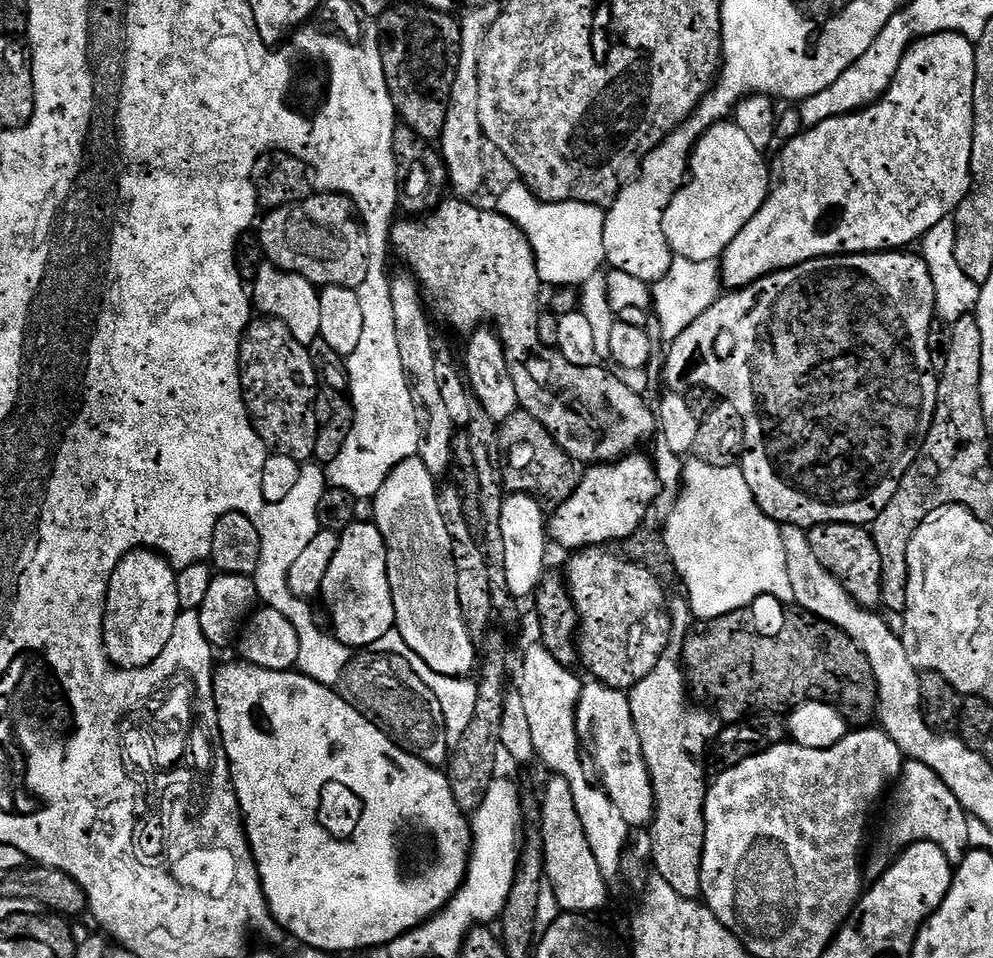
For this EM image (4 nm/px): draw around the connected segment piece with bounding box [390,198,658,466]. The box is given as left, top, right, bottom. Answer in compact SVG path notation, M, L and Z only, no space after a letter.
M451 198L451 199L452 200L442 201L441 204L438 205L436 209L433 210L433 208L432 208L431 211L429 211L427 214L421 215L419 218L406 218L406 219L410 219L410 220L403 220L403 218L400 218L400 219L397 219L395 221L395 223L393 223L393 225L392 225L392 235L390 237L391 251L394 253L394 256L395 256L394 251L396 251L397 258L400 259L401 262L404 263L405 266L409 268L409 269L407 269L407 271L409 273L411 273L411 275L414 277L414 279L419 287L419 291L422 293L423 299L426 301L427 311L429 313L431 313L431 315L433 317L435 317L435 315L436 315L437 318L440 319L442 323L449 324L449 326L452 327L454 331L464 332L463 334L471 334L471 333L475 332L477 328L487 325L490 322L491 327L494 329L496 335L500 339L501 347L504 348L504 362L505 362L506 366L508 367L508 376L510 377L510 379L512 379L512 390L513 390L513 392L516 393L517 405L519 405L519 407L521 409L528 411L534 417L534 419L536 419L538 421L538 423L541 423L542 426L545 427L546 431L548 431L548 433L553 436L553 438L556 440L558 446L560 446L562 448L562 450L565 451L565 453L569 456L569 458L572 462L575 462L577 465L578 465L578 463L584 464L583 466L591 466L594 464L607 464L609 462L615 462L629 454L635 453L637 451L637 449L639 449L636 447L638 447L639 444L642 443L643 440L646 439L647 436L651 434L651 432L654 432L654 429L657 427L657 424L658 424L657 413L655 411L653 411L653 409L651 412L651 410L648 409L647 402L644 401L642 397L640 397L641 393L639 391L637 391L637 389L633 388L631 383L629 383L629 381L627 379L619 380L619 378L615 376L615 374L617 375L617 373L615 371L612 371L613 373L607 372L606 369L600 368L601 366L597 366L596 364L591 364L590 366L574 366L574 362L566 362L566 358L562 358L562 354L560 352L556 351L555 347L549 346L547 343L544 343L541 341L540 332L537 331L537 329L536 329L536 321L538 319L538 307L536 308L536 291L538 291L538 290L541 291L542 285L536 275L536 259L534 258L534 256L532 254L532 247L530 246L528 239L525 238L524 232L521 231L521 229L519 227L517 227L516 224L510 222L510 218L506 218L498 210L492 209L492 212L491 212L491 210L488 208L479 208L478 205L472 204L472 203L476 203L476 202L469 202L467 199L464 199L464 198Z

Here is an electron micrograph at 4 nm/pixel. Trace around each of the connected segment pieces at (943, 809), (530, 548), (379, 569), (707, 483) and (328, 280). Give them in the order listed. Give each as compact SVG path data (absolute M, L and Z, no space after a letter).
M911 758L905 759L900 769L898 779L895 781L896 793L892 796L892 809L888 816L896 827L896 836L901 845L915 844L917 840L924 840L932 836L932 840L940 840L944 844L944 856L950 862L958 862L965 852L969 851L968 823L964 807L954 798L952 791L922 762Z
M520 490L505 495L501 508L502 542L505 544L504 586L512 598L531 597L539 587L544 569L544 544L546 545L546 512L540 509L537 497Z
M349 523L345 532L339 533L337 549L330 559L326 570L326 576L322 579L319 595L324 596L324 604L328 607L328 616L332 619L331 631L338 642L353 650L364 650L369 646L376 646L380 639L389 631L393 631L396 623L396 615L392 606L392 595L390 594L390 582L386 570L386 546L382 534L376 528L375 523L354 524Z
M695 458L689 459L689 464L684 468L684 485L680 488L680 497L676 500L676 505L668 512L668 521L664 524L662 535L664 544L668 547L668 553L672 559L672 564L676 568L676 576L684 579L684 588L688 591L688 604L692 607L692 612L697 617L697 621L713 620L719 616L725 616L726 613L732 612L735 608L743 608L758 599L759 596L773 596L779 600L787 601L790 596L788 586L788 571L786 570L786 554L782 546L782 538L776 521L767 516L761 508L756 507L754 494L750 494L750 486L746 486L746 478L742 474L739 466L710 466L706 462Z
M321 191L296 204L271 209L265 216L268 217L265 220L263 217L258 224L260 248L271 267L298 274L320 290L328 287L356 289L366 276L369 241L348 197L339 192Z

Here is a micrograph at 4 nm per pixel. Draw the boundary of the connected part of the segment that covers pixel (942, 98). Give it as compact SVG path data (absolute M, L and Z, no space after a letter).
M939 32L933 36L921 36L916 43L910 45L896 73L892 84L883 92L879 99L873 100L867 108L858 112L847 112L844 116L835 116L826 122L801 131L799 136L787 141L784 148L776 156L776 161L770 164L770 191L767 200L742 226L724 255L719 257L718 267L723 287L728 290L744 288L761 280L772 272L781 272L783 268L793 268L803 260L813 260L819 256L842 256L845 254L863 254L866 252L883 252L885 250L904 250L912 243L919 241L930 231L939 220L951 217L957 204L962 199L962 193L970 180L970 153L972 150L972 91L974 90L974 74L976 73L976 50L973 41L959 36L956 32Z

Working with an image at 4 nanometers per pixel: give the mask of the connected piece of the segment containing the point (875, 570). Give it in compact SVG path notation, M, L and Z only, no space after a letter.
M814 524L807 529L810 550L814 550L814 558L838 578L838 582L864 608L875 609L881 603L880 591L883 578L883 566L879 552L872 540L872 533L867 527L859 524Z

